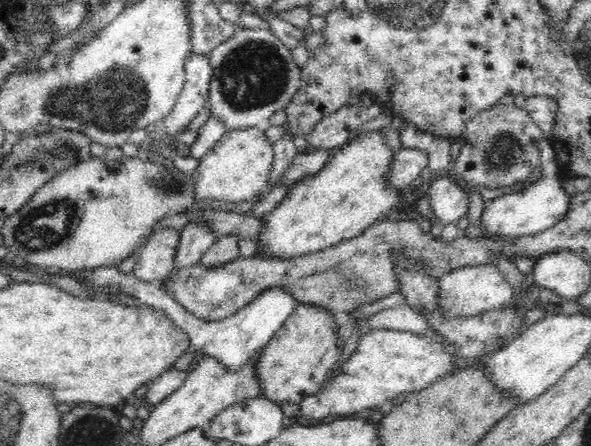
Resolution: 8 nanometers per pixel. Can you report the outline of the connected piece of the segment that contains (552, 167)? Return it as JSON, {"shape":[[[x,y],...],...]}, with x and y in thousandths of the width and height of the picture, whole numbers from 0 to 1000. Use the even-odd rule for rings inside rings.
{"shape":[[[919,309],[910,330],[915,334],[914,363],[919,395],[907,410],[898,410],[885,428],[868,435],[853,435],[819,453],[814,480],[812,504],[821,511],[822,529],[844,531],[849,536],[871,536],[882,529],[909,525],[917,516],[932,511],[949,493],[956,480],[964,475],[964,437],[956,433],[956,424],[946,406],[944,390],[951,390],[936,330],[926,309]]]}

